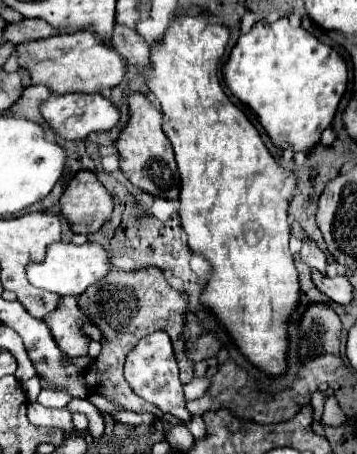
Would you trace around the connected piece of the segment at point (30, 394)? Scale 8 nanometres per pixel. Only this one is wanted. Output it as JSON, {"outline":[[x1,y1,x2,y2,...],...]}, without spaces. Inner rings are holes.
{"outline":[[31,377,29,381,23,383,23,389,25,389,25,395,27,395,29,403,35,403,37,401,37,395,39,395,39,379,37,377]]}

